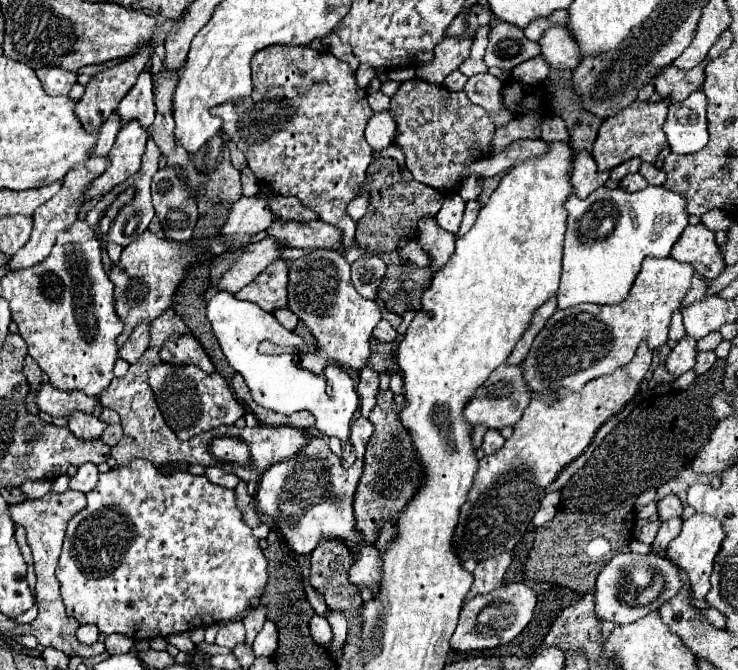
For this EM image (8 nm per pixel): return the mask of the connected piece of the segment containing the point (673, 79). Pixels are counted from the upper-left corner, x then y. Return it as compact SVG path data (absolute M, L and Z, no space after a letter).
M704 60L700 66L692 68L692 70L680 70L674 66L668 66L660 72L660 76L654 80L656 92L660 94L660 98L670 98L672 102L680 102L684 98L688 98L692 92L700 90L702 82L704 82L704 68L706 68L708 60Z

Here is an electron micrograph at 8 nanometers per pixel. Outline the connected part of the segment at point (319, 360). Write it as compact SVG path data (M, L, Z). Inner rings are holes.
M312 250L290 264L288 308L306 324L316 338L316 352L300 358L300 366L312 374L322 374L328 364L362 370L370 358L370 338L382 320L374 300L362 298L350 282L350 264L336 250Z

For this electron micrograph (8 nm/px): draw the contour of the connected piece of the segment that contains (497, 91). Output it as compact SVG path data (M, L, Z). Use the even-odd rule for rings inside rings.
M488 72L470 76L464 86L464 92L468 94L470 102L482 106L488 112L488 116L492 116L492 122L496 126L506 126L512 120L510 112L504 108L502 82L496 76Z

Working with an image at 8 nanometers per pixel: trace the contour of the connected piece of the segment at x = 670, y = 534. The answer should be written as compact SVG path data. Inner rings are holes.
M672 518L672 520L662 522L662 526L658 530L658 536L654 540L654 546L656 548L666 548L668 542L674 540L680 534L680 528L682 528L682 518Z

